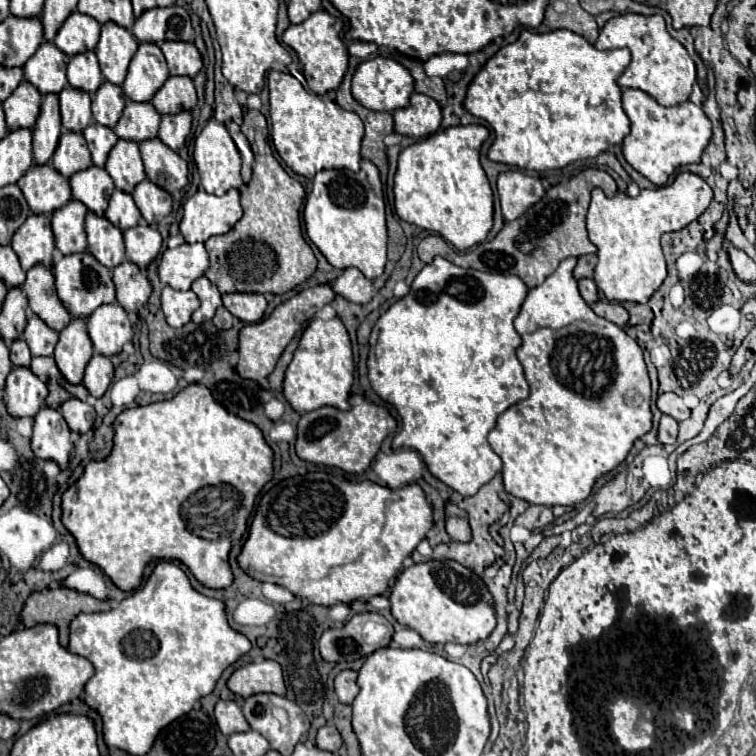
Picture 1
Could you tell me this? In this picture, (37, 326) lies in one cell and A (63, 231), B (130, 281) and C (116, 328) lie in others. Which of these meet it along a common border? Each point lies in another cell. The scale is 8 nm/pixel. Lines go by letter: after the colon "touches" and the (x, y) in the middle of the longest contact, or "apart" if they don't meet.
A: apart
B: apart
C: apart

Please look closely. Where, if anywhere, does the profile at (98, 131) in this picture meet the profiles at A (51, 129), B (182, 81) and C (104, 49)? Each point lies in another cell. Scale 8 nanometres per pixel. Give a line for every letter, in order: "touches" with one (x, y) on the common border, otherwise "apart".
A: apart
B: apart
C: apart

